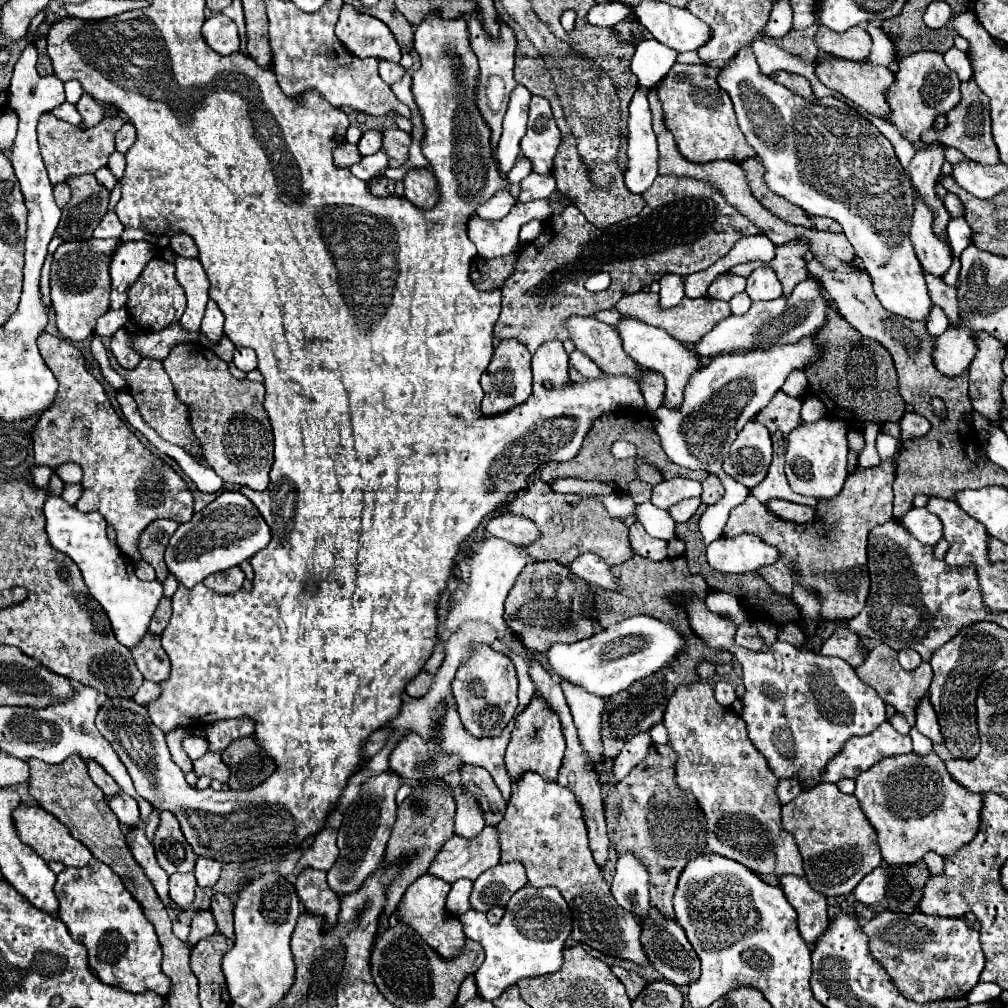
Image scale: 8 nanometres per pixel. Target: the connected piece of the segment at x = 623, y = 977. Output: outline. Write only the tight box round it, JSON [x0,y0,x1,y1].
[612,966,646,1000]

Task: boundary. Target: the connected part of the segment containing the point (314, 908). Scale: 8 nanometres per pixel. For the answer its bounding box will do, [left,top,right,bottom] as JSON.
[296,868,340,924]

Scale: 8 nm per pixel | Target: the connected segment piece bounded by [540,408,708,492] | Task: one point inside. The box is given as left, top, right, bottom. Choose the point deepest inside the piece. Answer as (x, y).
(594, 462)

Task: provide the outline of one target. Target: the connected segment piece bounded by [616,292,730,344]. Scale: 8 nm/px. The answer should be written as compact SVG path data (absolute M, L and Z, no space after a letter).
M636 292L632 296L622 296L616 304L616 310L620 314L628 314L634 316L650 326L662 328L666 330L672 338L684 342L684 344L694 344L698 342L706 332L710 332L720 320L724 320L730 314L728 302L722 300L712 300L712 298L682 298L680 304L672 306L672 308L662 308L660 306L660 296L654 292Z

